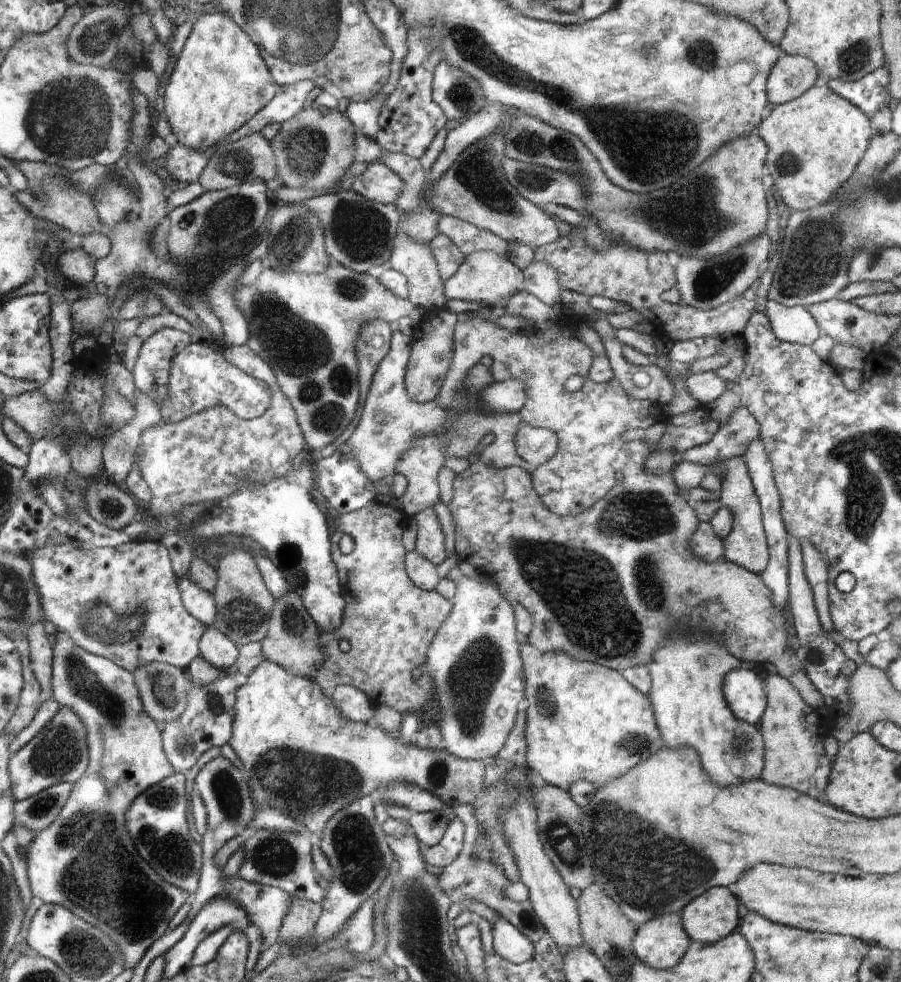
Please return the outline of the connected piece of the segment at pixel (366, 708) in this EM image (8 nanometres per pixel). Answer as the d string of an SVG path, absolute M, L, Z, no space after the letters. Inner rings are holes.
M339 685L333 690L332 706L340 712L340 716L353 722L372 724L374 719L374 706L358 688L349 685Z

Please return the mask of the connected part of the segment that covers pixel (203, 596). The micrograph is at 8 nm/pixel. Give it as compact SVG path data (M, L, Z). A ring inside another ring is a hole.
M188 578L179 580L178 589L186 612L196 618L205 628L214 627L216 604L213 594L193 584Z

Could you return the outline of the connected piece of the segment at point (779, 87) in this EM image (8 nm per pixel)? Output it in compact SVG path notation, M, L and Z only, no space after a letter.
M782 55L782 62L770 74L770 103L782 105L801 97L816 84L816 66L812 59L800 55Z

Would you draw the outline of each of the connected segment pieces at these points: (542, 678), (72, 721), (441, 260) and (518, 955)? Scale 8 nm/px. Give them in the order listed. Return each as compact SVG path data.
M522 644L522 658L526 658L526 700L527 703L524 707L526 710L526 732L524 732L524 740L526 740L526 756L529 769L533 771L533 776L539 778L540 781L550 786L557 786L558 788L567 789L572 786L574 782L578 780L586 780L586 782L592 782L599 787L604 787L612 778L618 778L622 776L628 768L632 768L634 764L650 758L652 754L656 754L658 750L662 750L665 747L665 742L661 738L660 728L657 726L656 715L653 711L653 702L649 699L648 695L642 694L636 687L631 686L628 680L625 679L620 672L594 664L592 662L576 660L570 658L568 654L562 654L562 652L546 652L542 654L542 651L536 650L532 644Z
M60 706L36 737L10 758L9 778L12 780L13 797L22 801L60 782L73 785L85 775L88 767L89 734L85 723L70 706Z
M438 234L430 243L430 251L437 260L437 268L443 281L448 280L458 272L460 264L464 262L466 255L460 252L460 248L442 234Z
M500 917L492 928L494 951L511 964L529 962L534 955L533 943L523 936L508 920Z

